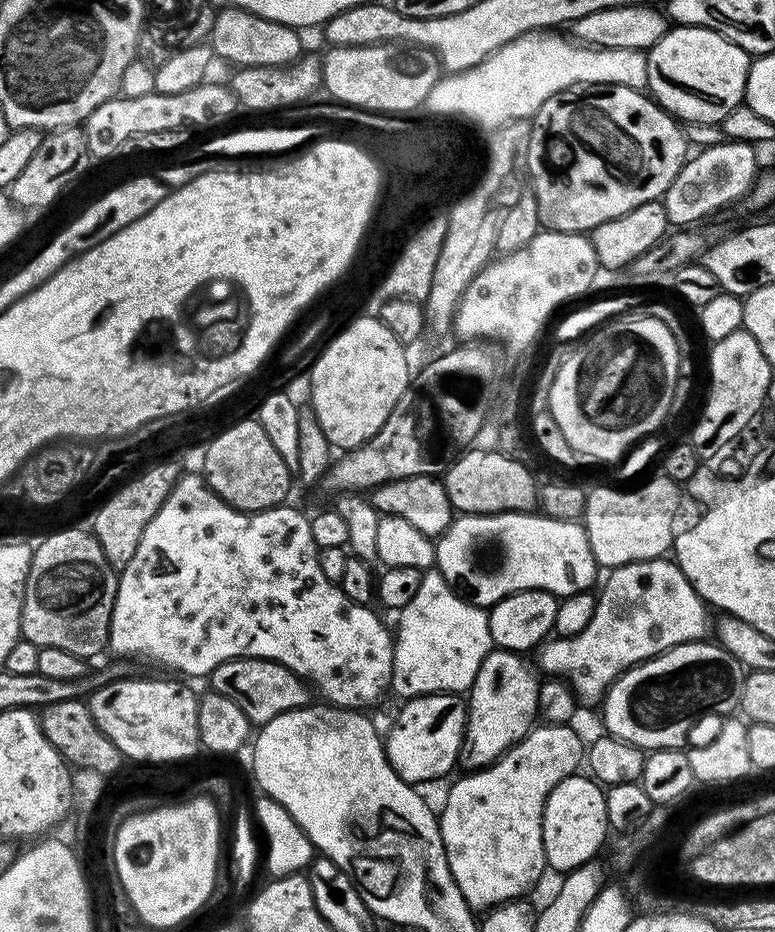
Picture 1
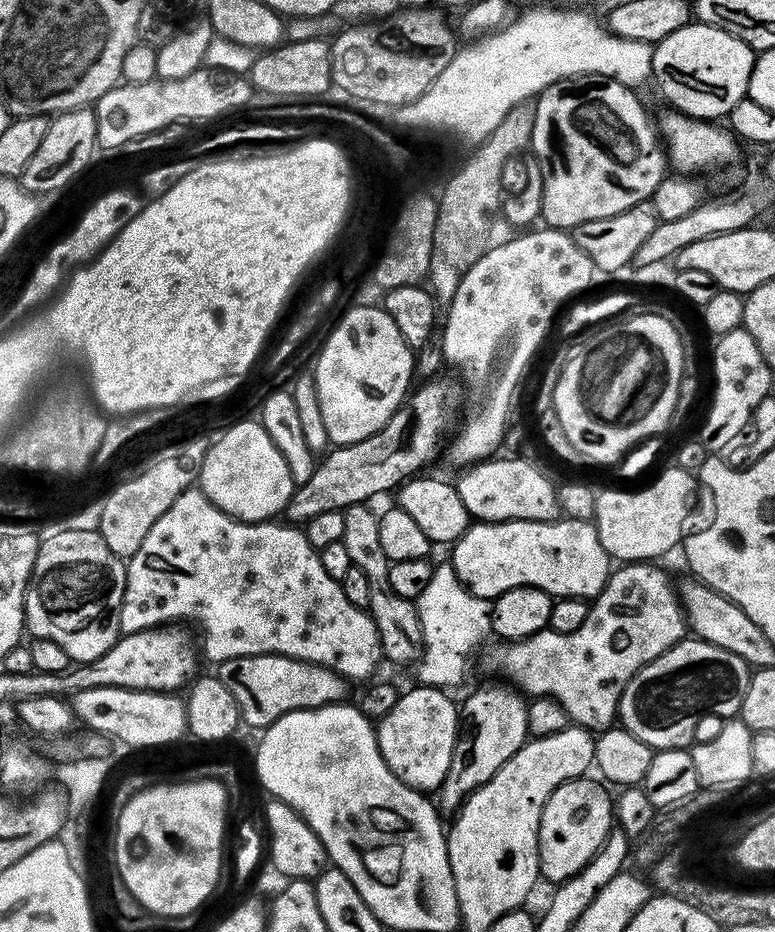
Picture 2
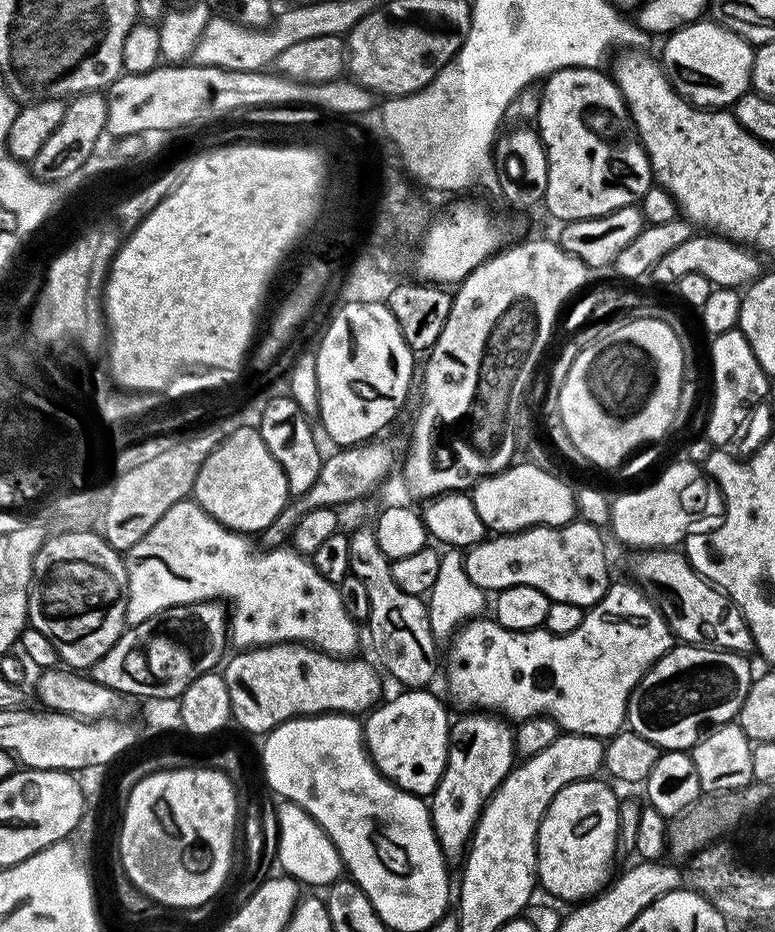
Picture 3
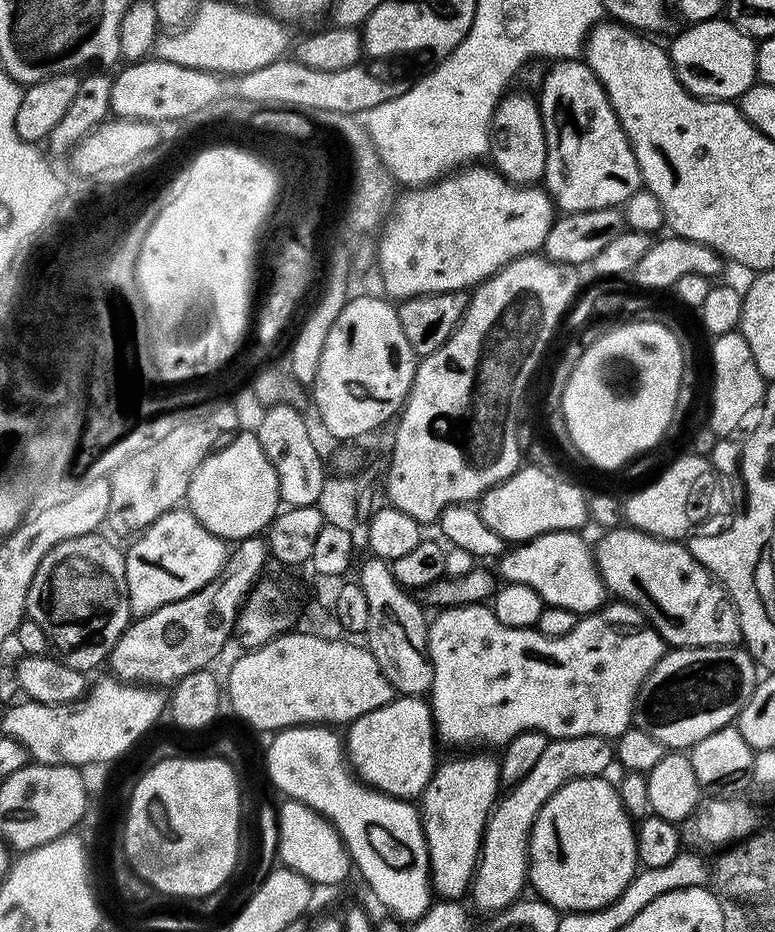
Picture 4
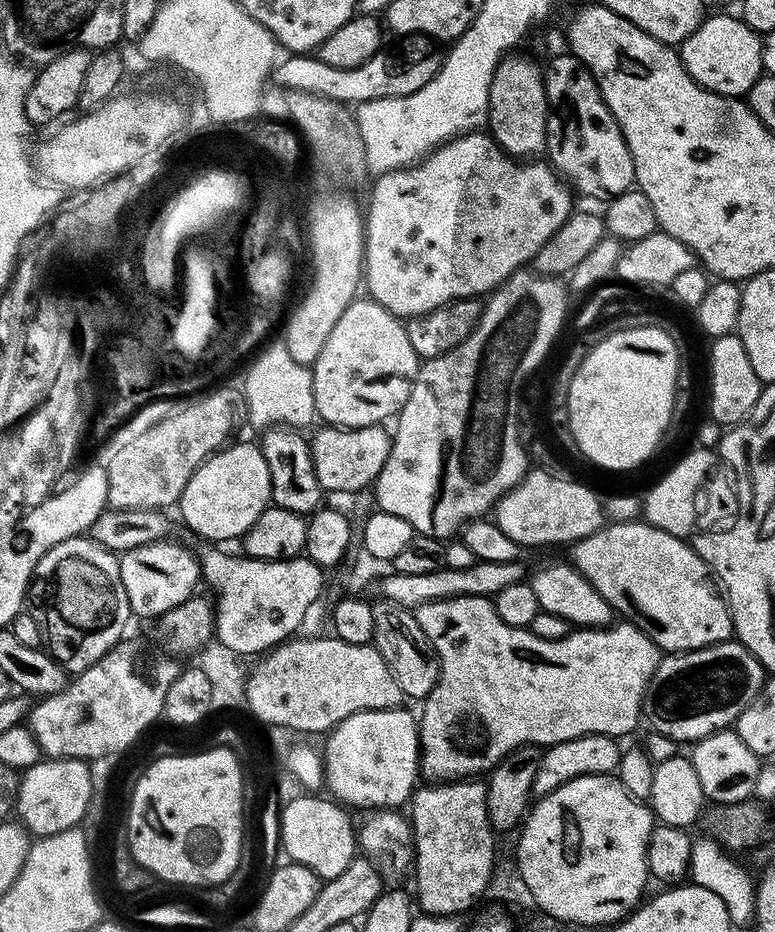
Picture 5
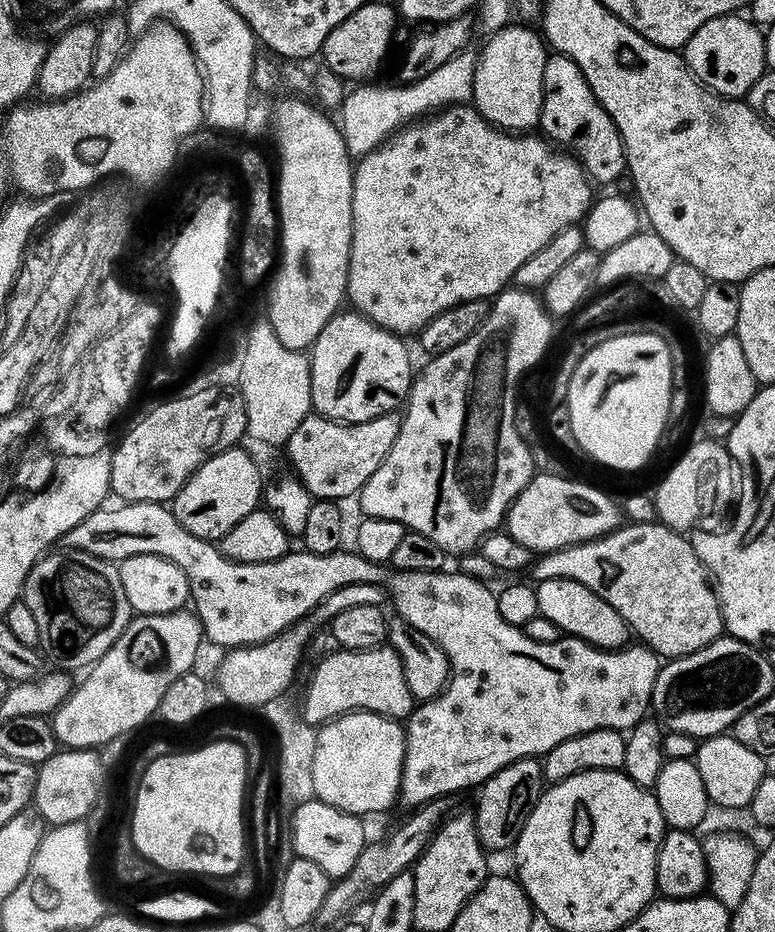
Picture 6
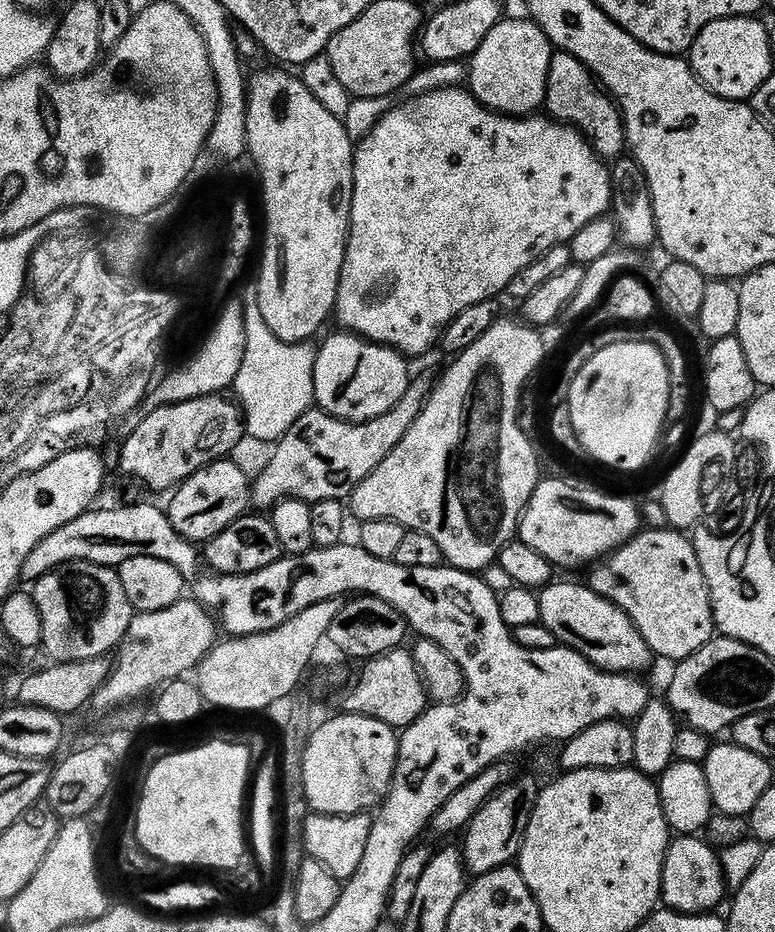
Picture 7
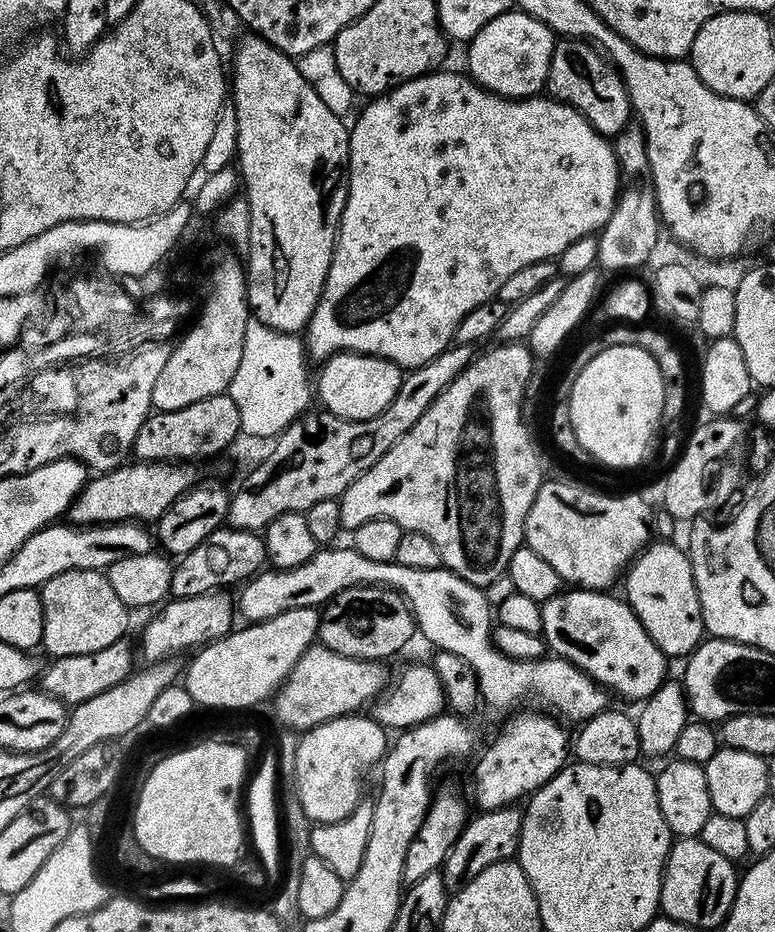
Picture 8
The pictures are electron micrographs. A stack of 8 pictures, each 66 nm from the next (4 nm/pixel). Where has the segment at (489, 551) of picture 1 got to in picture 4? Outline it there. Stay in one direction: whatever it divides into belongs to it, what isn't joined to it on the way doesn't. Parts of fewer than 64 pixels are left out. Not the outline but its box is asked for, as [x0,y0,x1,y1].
[499,531,606,614]

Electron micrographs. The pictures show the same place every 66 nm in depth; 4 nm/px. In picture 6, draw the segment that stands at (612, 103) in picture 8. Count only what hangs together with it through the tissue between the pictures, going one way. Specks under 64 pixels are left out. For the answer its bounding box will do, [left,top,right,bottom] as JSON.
[539,54,626,185]

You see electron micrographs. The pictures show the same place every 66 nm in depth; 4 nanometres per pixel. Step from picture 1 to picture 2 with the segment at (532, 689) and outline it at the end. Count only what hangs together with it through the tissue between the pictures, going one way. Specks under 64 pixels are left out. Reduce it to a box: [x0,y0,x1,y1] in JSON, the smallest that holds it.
[438,687,529,813]

